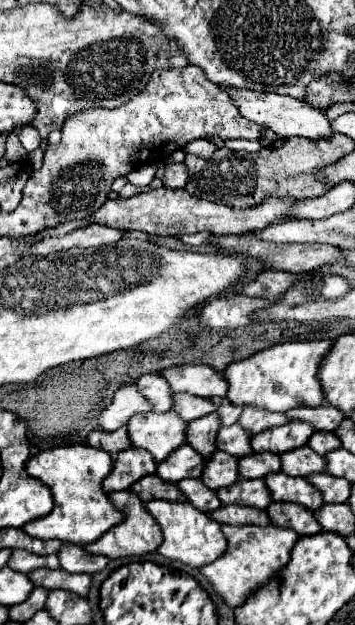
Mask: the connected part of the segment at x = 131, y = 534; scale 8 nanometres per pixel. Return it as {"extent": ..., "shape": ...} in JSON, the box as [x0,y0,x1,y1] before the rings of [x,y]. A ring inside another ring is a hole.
{"extent":[84,490,162,558],"shape":[[[122,490],[122,492],[110,492],[108,494],[110,502],[114,504],[116,510],[120,510],[126,518],[122,520],[122,524],[114,526],[112,530],[108,530],[102,538],[98,538],[92,544],[86,544],[84,550],[90,554],[102,554],[108,558],[122,558],[122,556],[140,556],[140,554],[148,554],[154,552],[160,544],[162,544],[162,532],[158,528],[158,522],[148,514],[148,510],[144,508],[144,502],[136,498],[134,492],[130,490]]]}

